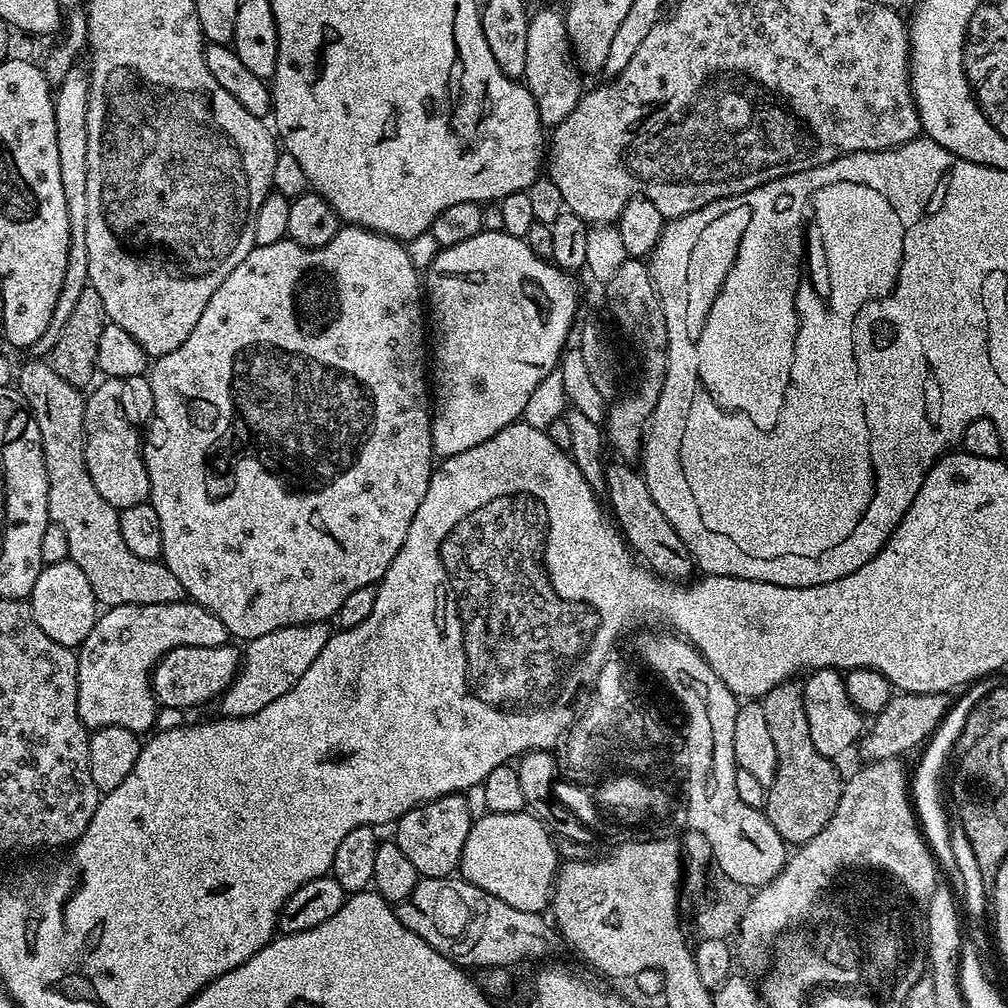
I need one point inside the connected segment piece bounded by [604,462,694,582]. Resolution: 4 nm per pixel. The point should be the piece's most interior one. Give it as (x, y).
(644, 528)

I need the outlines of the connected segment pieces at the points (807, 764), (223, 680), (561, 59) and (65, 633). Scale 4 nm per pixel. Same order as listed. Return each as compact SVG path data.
M800 682L780 684L762 697L762 711L770 729L770 738L778 754L774 782L762 809L778 830L778 834L792 846L799 846L814 838L830 822L838 806L842 775L829 757L818 754L814 738L810 738L810 722L806 722L804 685Z
M231 643L218 646L178 646L170 650L152 669L152 691L159 703L168 708L196 708L223 696L236 679L242 652Z
M552 8L533 11L526 30L526 70L522 80L538 106L540 121L546 126L561 124L570 110L578 106L582 95L580 79L582 73L572 55L572 43L566 30L563 11L555 12Z
M69 559L45 564L40 569L30 603L38 626L42 626L46 635L73 650L79 649L86 634L90 634L98 615L98 601L94 590L90 590L90 581L86 574L82 574L82 570L78 570L76 563Z

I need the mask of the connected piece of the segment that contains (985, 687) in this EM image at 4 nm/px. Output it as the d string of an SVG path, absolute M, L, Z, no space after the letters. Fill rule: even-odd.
M991 679L975 681L967 685L964 697L960 701L953 703L944 715L943 720L936 727L930 739L923 745L919 753L920 761L916 764L916 773L913 771L910 776L910 799L916 814L916 819L920 825L920 831L924 833L924 839L928 841L929 848L932 849L933 856L943 858L952 852L952 836L948 833L948 816L944 813L944 796L940 793L940 779L944 776L944 767L948 764L948 755L952 752L952 747L956 744L956 739L964 732L964 727L968 724L968 715L974 712L977 704L985 696L993 691Z

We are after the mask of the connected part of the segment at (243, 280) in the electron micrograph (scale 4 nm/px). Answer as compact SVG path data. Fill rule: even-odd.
M344 226L344 227L341 227L341 230L340 230L340 233L339 233L339 234L337 234L337 236L336 236L336 237L334 237L334 239L333 239L333 240L331 240L331 241L330 241L330 242L326 242L326 246L322 246L322 247L321 247L321 248L303 248L303 247L302 247L302 246L298 246L298 245L297 245L297 244L295 244L295 243L294 243L294 241L292 241L292 240L289 240L289 239L287 239L287 238L285 238L285 239L282 239L282 240L279 240L279 241L278 241L278 242L274 242L274 246L256 246L256 247L255 247L255 248L252 248L252 249L251 249L251 250L250 250L250 254L246 254L246 258L242 258L242 262L238 262L238 266L234 266L234 270L233 270L233 271L232 271L232 272L231 272L231 273L230 273L230 275L228 275L228 276L227 276L227 278L226 278L226 282L222 282L222 286L218 286L218 290L214 290L214 298L210 298L210 302L206 302L206 310L202 310L202 318L198 318L198 326L194 326L194 330L190 330L190 338L186 338L186 342L182 342L182 346L178 346L178 350L170 350L170 354L166 354L166 355L165 355L165 356L161 356L161 357L159 357L159 359L157 359L157 360L156 360L156 361L155 361L155 363L153 363L153 364L152 364L152 365L151 365L151 368L150 368L150 379L151 379L151 381L152 381L152 393L153 393L153 394L154 394L154 410L153 410L153 411L152 411L152 418L151 418L151 420L149 420L149 421L148 421L148 423L147 423L147 425L146 425L146 431L145 431L145 432L144 432L144 433L143 433L143 436L142 436L142 451L143 451L143 454L144 454L144 465L145 465L145 466L146 466L146 470L147 470L147 471L148 471L148 477L149 477L149 478L150 478L150 502L151 502L151 503L152 503L152 505L153 505L153 506L154 506L154 510L158 510L158 522L162 522L162 563L163 563L163 564L165 564L165 565L166 565L166 567L167 567L167 568L168 568L168 569L169 569L169 570L170 570L170 574L174 574L174 578L178 578L178 582L182 582L182 586L183 586L183 587L184 587L184 595L185 595L185 597L187 597L187 599L189 599L189 600L191 600L191 601L192 601L192 603L193 603L193 604L197 604L197 605L198 605L198 606L202 606L202 607L203 607L203 608L205 608L205 609L206 609L206 610L210 610L210 614L214 614L214 616L215 616L215 617L216 617L216 618L218 618L218 620L219 620L219 621L220 621L220 622L222 622L222 624L223 624L223 625L224 625L224 626L226 626L226 628L227 628L227 630L228 630L228 635L229 635L229 637L232 637L232 638L235 638L235 639L236 639L236 636L237 636L237 638L238 638L238 639L240 639L240 640L241 640L241 642L247 642L247 641L249 641L249 640L253 640L253 639L254 639L254 638L262 638L262 634L270 634L270 630L278 630L278 629L279 629L279 628L293 628L293 627L294 627L294 625L296 625L296 624L319 624L319 623L321 623L321 622L328 622L328 621L331 621L331 619L330 619L330 618L331 618L331 616L332 616L332 619L333 619L333 617L335 617L335 616L336 616L336 615L337 615L337 613L339 613L339 611L340 611L340 607L341 607L341 606L342 606L342 602L346 602L346 598L350 598L350 594L354 594L354 590L362 590L362 586L370 586L370 585L371 585L371 584L376 584L376 583L377 583L377 582L379 582L379 581L381 581L381 580L383 580L383 579L384 579L384 575L385 575L385 574L386 574L386 570L387 570L387 569L388 569L388 567L389 567L389 566L390 566L390 562L394 562L394 558L395 558L395 557L396 557L396 555L397 555L397 554L398 554L398 550L402 550L402 542L403 542L403 541L404 541L404 539L405 539L405 538L406 538L406 530L410 530L410 522L414 522L414 514L418 514L418 506L422 506L422 498L426 498L426 494L427 494L427 493L428 493L428 487L429 487L429 486L430 486L430 478L431 478L431 477L432 477L432 474L433 474L433 471L434 471L434 453L433 453L433 451L432 451L432 413L431 413L431 411L430 411L430 384L429 384L429 381L428 381L428 380L427 380L427 379L426 379L426 364L425 364L425 368L424 368L424 336L425 336L425 340L426 340L426 328L425 328L425 332L424 332L424 312L423 312L423 311L424 311L424 312L425 312L425 309L424 309L424 308L423 308L423 307L422 307L422 276L421 276L421 273L420 273L420 272L419 272L419 271L418 271L418 269L417 269L417 268L416 268L416 267L415 267L415 266L414 266L414 263L412 263L412 261L411 261L411 260L410 260L410 254L408 254L408 253L407 253L407 250L406 250L406 247L405 247L405 245L404 245L404 244L403 244L403 243L401 243L401 241L399 241L399 240L394 240L394 239L392 239L392 237L391 237L391 236L384 236L384 235L383 235L383 234L381 234L381 233L380 233L380 232L371 232L371 230L370 230L370 229L368 229L368 228L357 228L357 227L355 227L355 226Z

